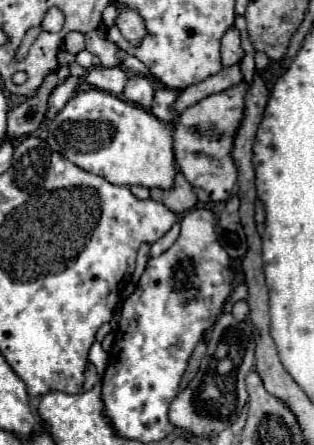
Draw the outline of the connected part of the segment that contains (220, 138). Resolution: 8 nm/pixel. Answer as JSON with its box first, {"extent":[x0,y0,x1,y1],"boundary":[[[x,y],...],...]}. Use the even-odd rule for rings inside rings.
{"extent":[174,81,248,203],"boundary":[[[242,81],[222,93],[202,99],[200,103],[182,111],[174,127],[174,153],[180,171],[194,187],[204,189],[214,203],[228,199],[236,185],[236,165],[230,157],[230,149],[242,121],[246,89],[248,85]]]}

